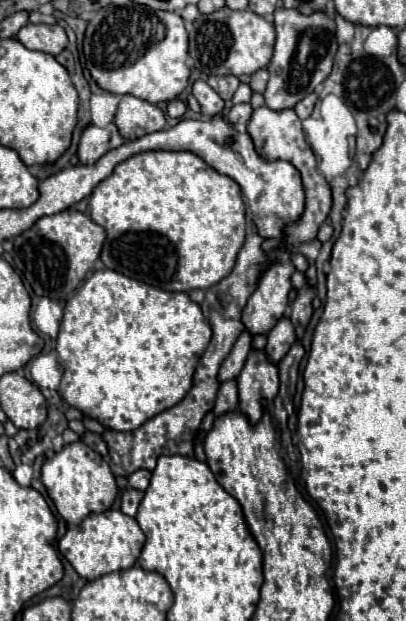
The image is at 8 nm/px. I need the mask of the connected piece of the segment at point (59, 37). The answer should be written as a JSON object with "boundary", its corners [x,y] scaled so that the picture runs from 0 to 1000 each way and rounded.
{"boundary":[[[64,39],[44,58],[39,58],[64,77],[74,81],[99,81],[99,84],[113,84],[113,87],[148,87],[163,71],[167,71],[167,61],[163,61],[163,52],[153,42],[133,39],[133,42],[118,42],[118,39]]]}

